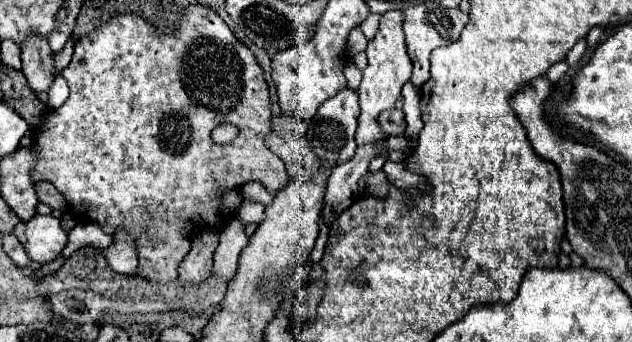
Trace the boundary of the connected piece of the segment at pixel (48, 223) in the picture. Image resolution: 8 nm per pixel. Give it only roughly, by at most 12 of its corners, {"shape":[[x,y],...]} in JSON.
{"shape":[[55,216],[25,224],[25,252],[33,262],[55,260],[67,232]]}

